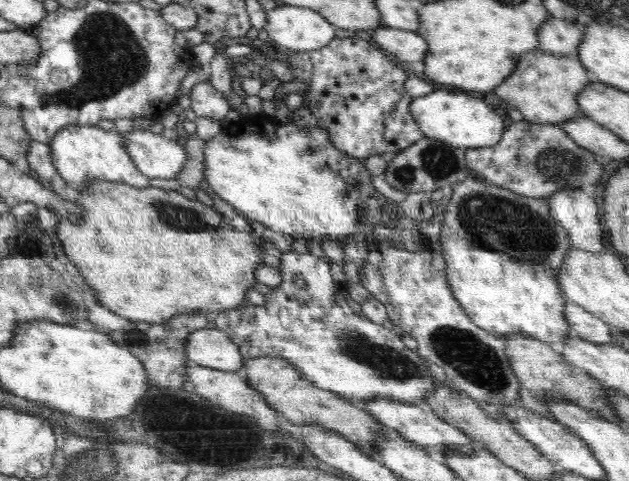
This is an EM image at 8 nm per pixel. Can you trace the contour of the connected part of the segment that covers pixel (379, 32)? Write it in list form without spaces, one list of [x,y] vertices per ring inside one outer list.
[[[392,27],[374,29],[374,41],[398,62],[422,61],[428,51],[428,42],[418,32],[404,31]]]

